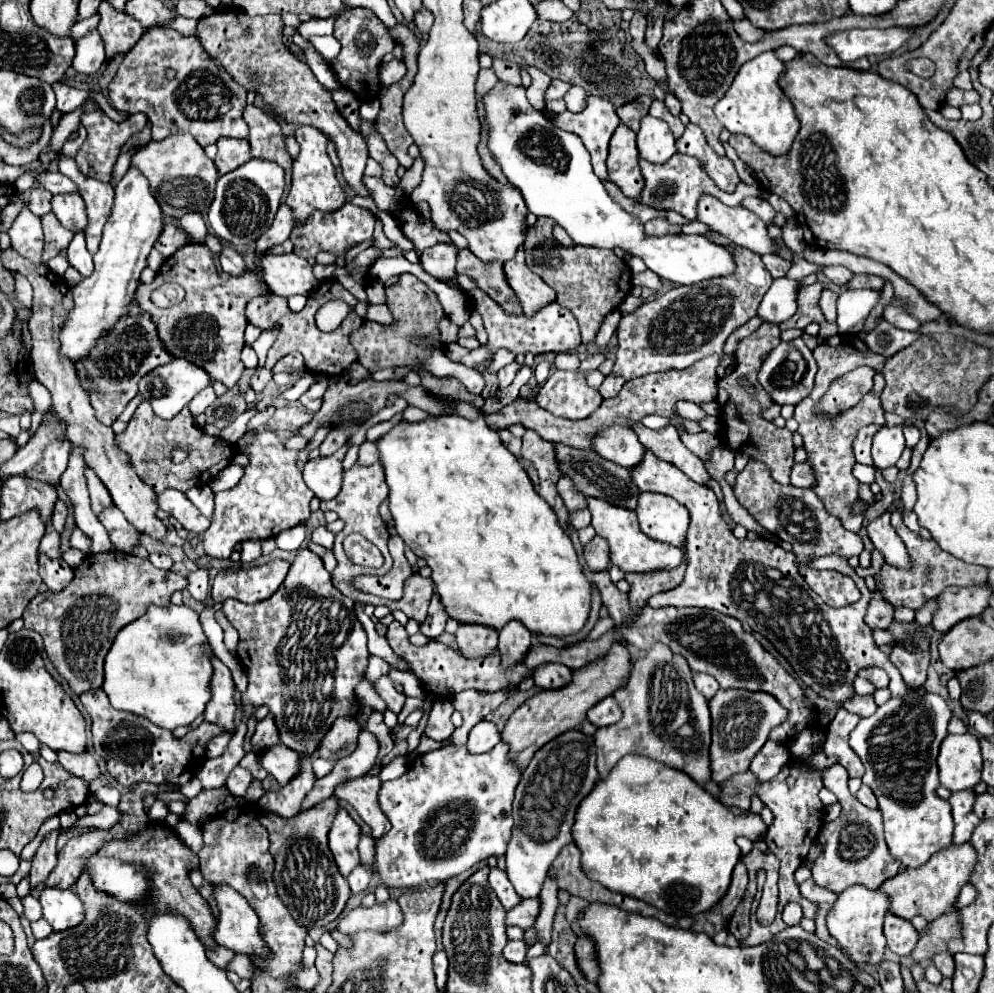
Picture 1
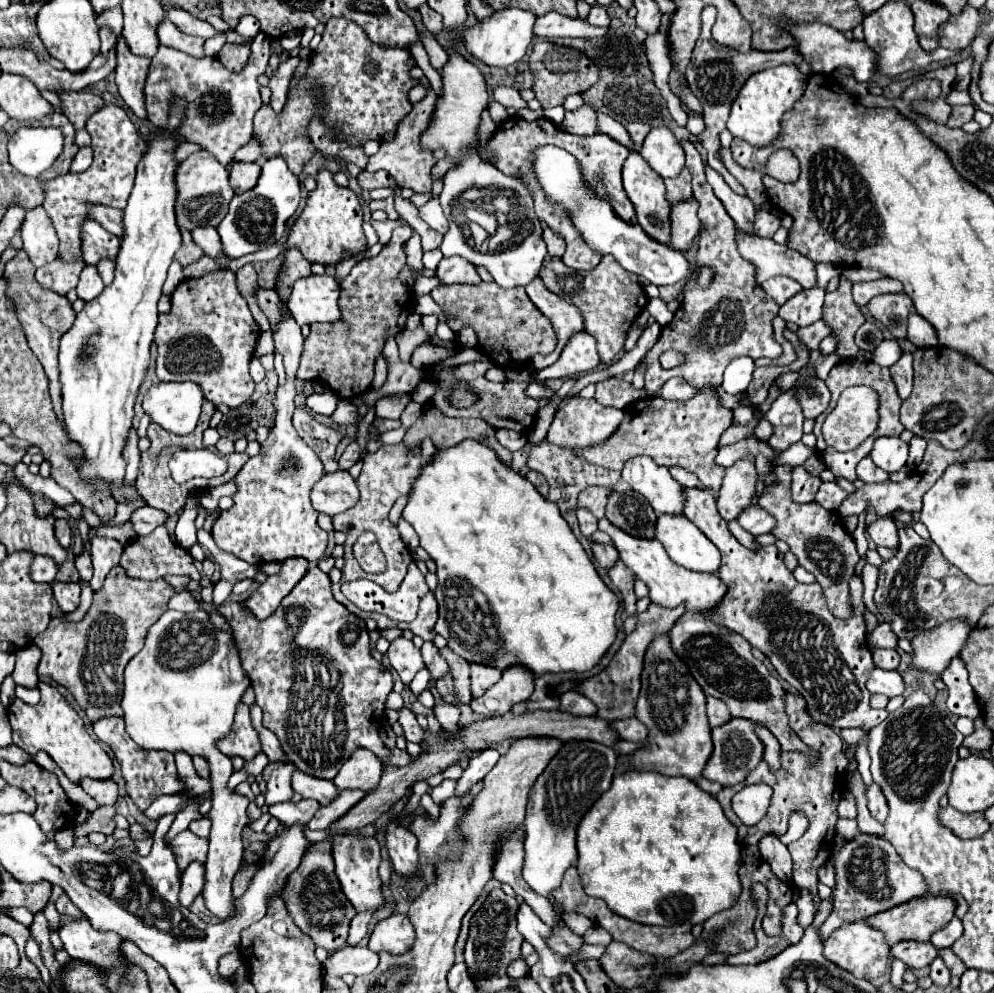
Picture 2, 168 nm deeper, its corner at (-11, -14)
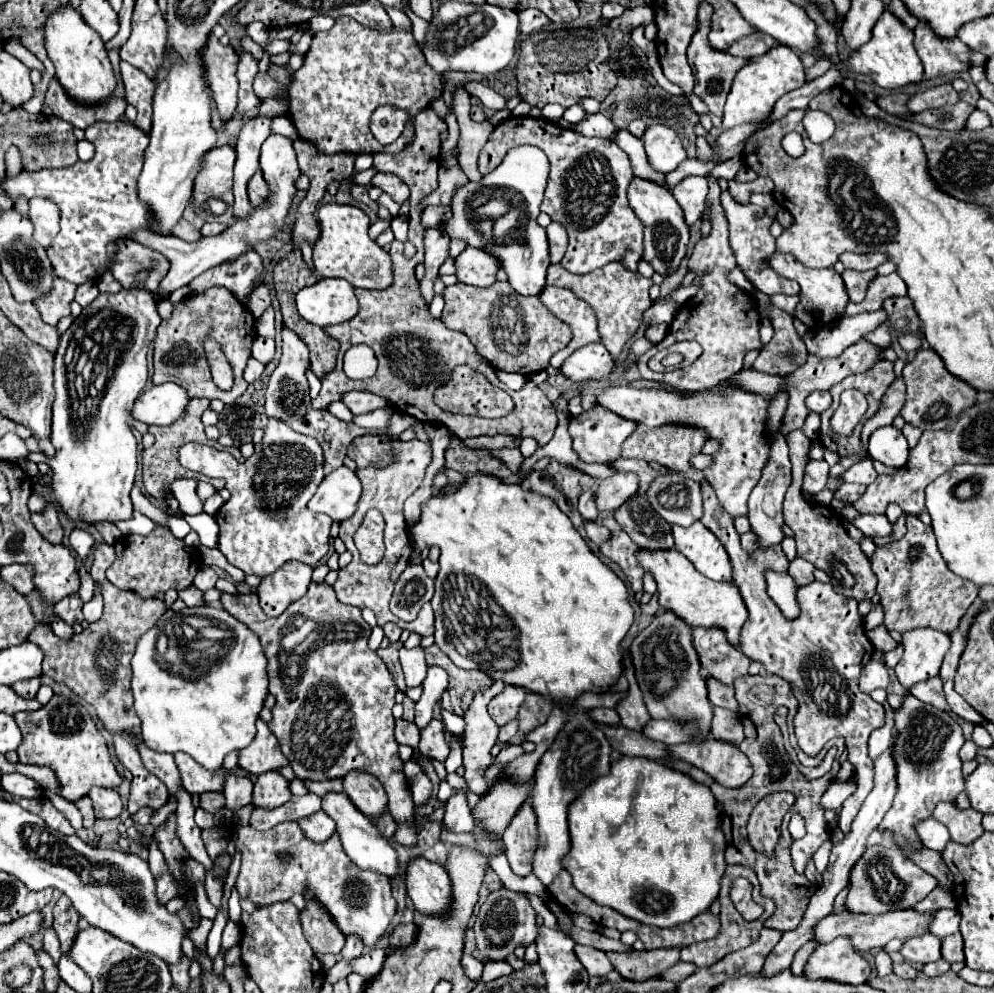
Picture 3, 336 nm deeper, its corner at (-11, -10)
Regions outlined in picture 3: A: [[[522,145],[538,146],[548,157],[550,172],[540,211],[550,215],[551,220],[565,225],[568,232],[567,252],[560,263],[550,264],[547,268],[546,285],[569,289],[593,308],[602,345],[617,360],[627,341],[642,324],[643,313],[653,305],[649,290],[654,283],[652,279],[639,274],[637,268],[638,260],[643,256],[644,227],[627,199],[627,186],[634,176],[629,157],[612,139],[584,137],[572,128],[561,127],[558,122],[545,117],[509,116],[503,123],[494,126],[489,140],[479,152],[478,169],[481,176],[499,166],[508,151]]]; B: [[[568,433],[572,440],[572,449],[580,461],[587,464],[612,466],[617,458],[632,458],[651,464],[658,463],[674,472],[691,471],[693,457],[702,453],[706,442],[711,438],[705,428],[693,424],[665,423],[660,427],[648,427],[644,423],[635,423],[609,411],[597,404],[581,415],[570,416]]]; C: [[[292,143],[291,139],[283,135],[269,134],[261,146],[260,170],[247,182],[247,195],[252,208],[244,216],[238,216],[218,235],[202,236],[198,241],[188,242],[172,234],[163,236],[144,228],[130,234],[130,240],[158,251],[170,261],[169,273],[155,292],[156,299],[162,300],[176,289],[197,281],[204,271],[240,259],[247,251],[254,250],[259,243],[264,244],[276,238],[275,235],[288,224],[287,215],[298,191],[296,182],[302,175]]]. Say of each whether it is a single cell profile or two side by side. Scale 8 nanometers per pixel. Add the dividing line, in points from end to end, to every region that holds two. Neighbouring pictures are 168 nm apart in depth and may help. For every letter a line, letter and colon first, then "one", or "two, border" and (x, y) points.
A: two, border (560, 263), (573, 273), (584, 273), (595, 270), (611, 260), (617, 260), (637, 271)
B: two, border (636, 424), (621, 444), (620, 457)
C: two, border (260, 170), (265, 180), (267, 193), (252, 207)

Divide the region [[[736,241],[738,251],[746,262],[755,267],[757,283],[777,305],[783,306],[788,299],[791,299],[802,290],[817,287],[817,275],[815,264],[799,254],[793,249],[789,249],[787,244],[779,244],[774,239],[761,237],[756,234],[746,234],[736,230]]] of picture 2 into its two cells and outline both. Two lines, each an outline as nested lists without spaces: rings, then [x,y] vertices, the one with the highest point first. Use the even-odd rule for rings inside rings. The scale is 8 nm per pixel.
[[[736,230],[736,241],[741,257],[755,267],[757,283],[762,284],[766,279],[783,276],[799,283],[802,290],[817,287],[816,263],[789,249],[787,244],[739,230]]]
[[[783,276],[766,279],[766,281],[761,284],[761,288],[780,306],[783,306],[788,299],[791,299],[794,295],[802,291],[799,283],[793,281],[793,279],[789,279],[789,277]]]

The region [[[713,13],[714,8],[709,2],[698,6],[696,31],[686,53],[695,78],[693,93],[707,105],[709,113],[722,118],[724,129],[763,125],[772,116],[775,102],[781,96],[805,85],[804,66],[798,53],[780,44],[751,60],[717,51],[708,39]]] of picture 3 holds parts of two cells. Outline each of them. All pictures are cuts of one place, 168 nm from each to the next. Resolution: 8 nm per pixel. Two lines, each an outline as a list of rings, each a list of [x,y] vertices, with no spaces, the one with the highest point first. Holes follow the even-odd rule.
[[[704,2],[698,6],[698,13],[696,15],[696,31],[691,38],[691,42],[686,53],[688,63],[692,68],[695,78],[695,87],[693,93],[707,105],[709,113],[717,117],[723,118],[724,105],[726,103],[727,95],[731,91],[731,86],[737,73],[750,63],[749,58],[737,57],[728,52],[721,52],[714,49],[708,39],[711,19],[714,13],[714,8],[711,3]]]
[[[772,47],[765,55],[754,57],[745,65],[734,79],[731,91],[727,95],[722,118],[723,128],[732,129],[737,126],[763,125],[772,116],[775,102],[789,91],[805,85],[806,75],[798,53],[789,47]]]

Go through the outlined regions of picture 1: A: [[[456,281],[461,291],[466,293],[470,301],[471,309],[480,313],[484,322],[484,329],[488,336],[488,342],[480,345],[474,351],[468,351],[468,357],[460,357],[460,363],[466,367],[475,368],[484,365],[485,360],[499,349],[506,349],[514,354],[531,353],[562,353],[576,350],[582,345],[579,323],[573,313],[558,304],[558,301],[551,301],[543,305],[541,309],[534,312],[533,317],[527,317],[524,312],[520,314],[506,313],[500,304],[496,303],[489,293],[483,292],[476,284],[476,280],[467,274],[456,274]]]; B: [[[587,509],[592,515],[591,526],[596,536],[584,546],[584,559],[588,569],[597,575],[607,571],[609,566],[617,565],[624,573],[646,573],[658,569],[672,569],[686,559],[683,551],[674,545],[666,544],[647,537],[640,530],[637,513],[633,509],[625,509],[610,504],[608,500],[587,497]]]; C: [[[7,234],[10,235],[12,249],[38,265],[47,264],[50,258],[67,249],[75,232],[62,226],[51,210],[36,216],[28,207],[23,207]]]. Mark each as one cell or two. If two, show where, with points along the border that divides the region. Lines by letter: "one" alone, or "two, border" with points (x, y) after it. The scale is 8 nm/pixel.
A: one
B: two, border (596, 536), (601, 536), (606, 541), (609, 561), (612, 564)
C: two, border (40, 216), (44, 242), (41, 255), (42, 263)

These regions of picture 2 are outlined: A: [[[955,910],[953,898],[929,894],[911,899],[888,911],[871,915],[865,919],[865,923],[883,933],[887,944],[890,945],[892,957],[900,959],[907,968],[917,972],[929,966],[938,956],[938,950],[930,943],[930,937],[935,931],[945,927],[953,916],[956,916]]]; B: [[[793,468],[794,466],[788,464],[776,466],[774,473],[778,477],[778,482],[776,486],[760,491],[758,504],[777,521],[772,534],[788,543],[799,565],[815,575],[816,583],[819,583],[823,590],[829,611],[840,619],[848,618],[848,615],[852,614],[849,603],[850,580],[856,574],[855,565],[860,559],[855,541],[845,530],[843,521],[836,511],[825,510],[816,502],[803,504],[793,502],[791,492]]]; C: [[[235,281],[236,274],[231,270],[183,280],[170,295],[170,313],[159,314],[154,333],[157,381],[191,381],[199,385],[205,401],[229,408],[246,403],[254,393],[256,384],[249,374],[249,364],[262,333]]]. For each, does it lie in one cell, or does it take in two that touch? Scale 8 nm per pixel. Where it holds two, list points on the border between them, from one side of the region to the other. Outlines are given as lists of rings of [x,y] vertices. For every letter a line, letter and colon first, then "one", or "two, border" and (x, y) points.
A: two, border (929, 941), (900, 940), (890, 947)
B: one
C: one

